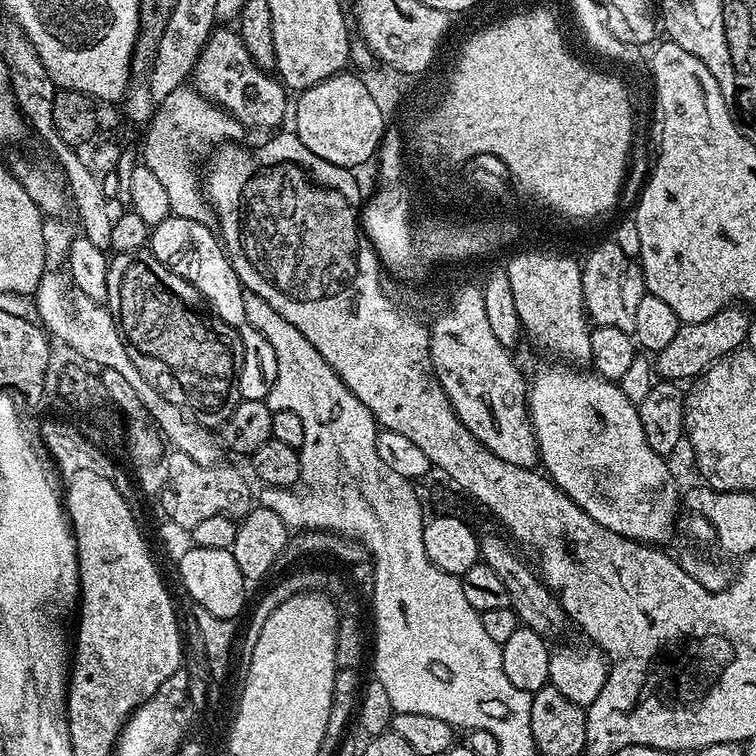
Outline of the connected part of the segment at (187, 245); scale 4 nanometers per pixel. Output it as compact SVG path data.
M170 215L151 229L150 251L155 262L161 263L173 277L186 278L186 282L195 286L208 301L212 311L240 335L244 347L244 361L238 378L240 399L267 401L274 386L274 378L278 374L278 358L274 358L274 346L270 346L264 335L250 326L250 318L246 318L246 289L228 260L228 253L224 251L219 235L207 224Z

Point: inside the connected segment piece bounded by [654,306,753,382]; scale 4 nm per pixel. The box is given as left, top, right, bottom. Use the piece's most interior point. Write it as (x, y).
(696, 346)

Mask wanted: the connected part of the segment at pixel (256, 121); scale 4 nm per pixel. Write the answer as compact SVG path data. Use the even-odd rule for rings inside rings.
M216 30L205 42L194 71L195 91L211 104L224 109L245 129L281 127L284 115L290 112L290 96L283 84L271 71L264 71L252 61L236 30ZM288 96L289 100L288 100ZM280 124L280 125L279 125Z

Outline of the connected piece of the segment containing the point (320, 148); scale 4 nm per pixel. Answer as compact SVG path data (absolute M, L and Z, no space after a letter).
M348 70L339 72L295 97L294 131L310 154L318 154L318 158L339 168L356 170L359 164L367 160L369 163L375 157L386 131L386 117L378 110L363 79L359 75L351 76L350 73Z

